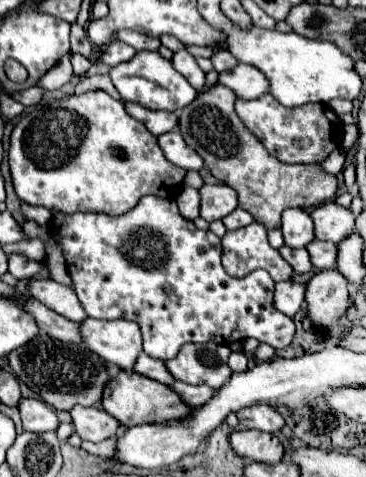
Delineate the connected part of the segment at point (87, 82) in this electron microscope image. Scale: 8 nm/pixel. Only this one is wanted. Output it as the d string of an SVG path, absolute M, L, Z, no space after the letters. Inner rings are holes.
M96 74L96 76L86 76L80 80L80 84L76 86L76 94L84 94L84 92L90 92L90 90L102 90L106 94L110 94L112 98L120 100L120 94L116 92L110 76L106 74Z

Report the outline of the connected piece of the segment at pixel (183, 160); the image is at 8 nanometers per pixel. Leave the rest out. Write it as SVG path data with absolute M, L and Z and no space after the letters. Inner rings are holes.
M180 130L158 136L158 144L172 164L176 164L184 170L202 170L204 168L204 160L200 160L200 156L196 156L194 148L190 148L186 144Z

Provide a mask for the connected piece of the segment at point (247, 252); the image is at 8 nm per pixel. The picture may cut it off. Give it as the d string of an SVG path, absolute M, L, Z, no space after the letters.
M252 222L234 232L226 232L226 236L222 238L222 266L234 278L242 278L258 268L264 268L266 272L270 272L274 282L292 280L292 274L294 274L292 268L286 264L286 260L280 256L280 252L268 244L268 230L258 222Z

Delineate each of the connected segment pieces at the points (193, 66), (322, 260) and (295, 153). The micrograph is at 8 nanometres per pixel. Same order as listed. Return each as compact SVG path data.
M186 50L184 52L174 52L172 64L198 92L202 92L202 88L206 86L206 74L200 70L200 66L196 64L192 54L188 54Z
M314 240L312 244L308 244L308 252L310 252L310 260L314 264L314 270L334 270L336 268L336 244L332 242L322 242L322 240Z
M272 96L256 100L236 100L236 112L244 126L266 146L266 150L286 164L318 164L340 148L344 124L338 114L324 104L306 104L304 108L284 108Z

